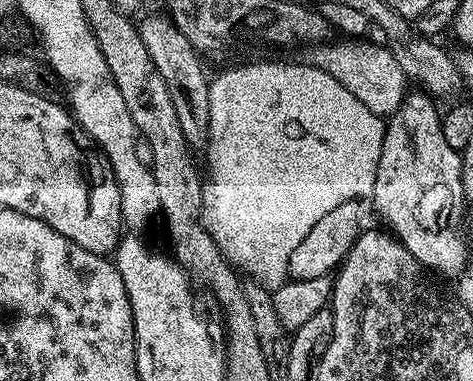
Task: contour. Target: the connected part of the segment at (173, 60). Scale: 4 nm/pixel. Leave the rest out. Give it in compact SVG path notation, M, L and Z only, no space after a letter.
M161 17L144 19L140 22L138 31L144 40L144 48L148 48L148 56L152 56L152 64L156 64L156 72L160 72L168 88L168 96L172 96L172 108L176 108L176 120L180 120L180 132L184 132L184 140L191 148L202 148L210 137L208 74L206 78L205 72L202 71L203 59L196 53L194 46L174 26L169 17Z

